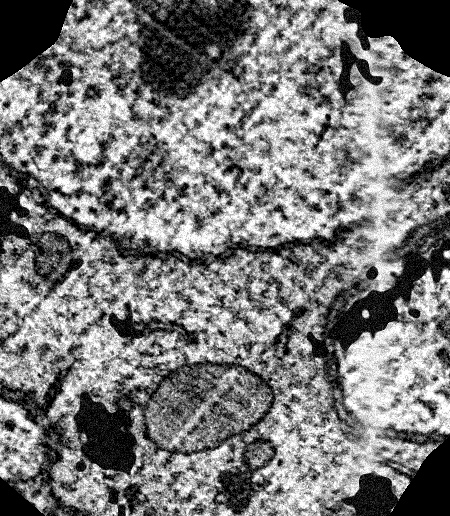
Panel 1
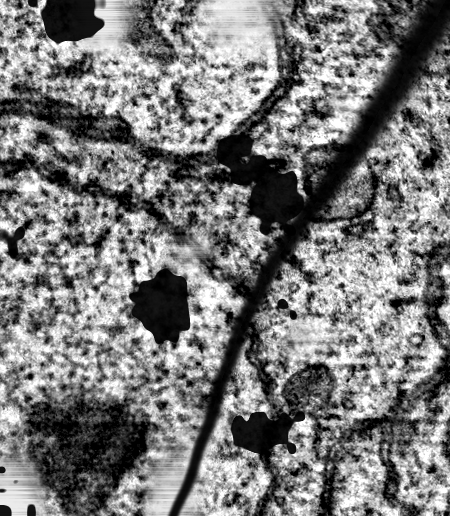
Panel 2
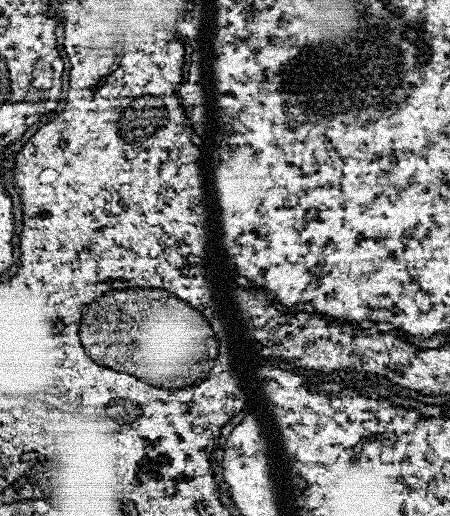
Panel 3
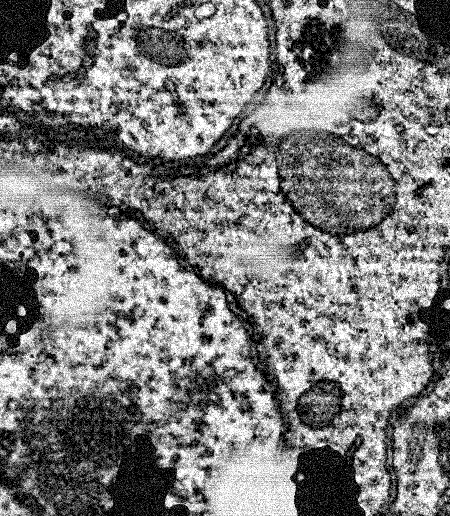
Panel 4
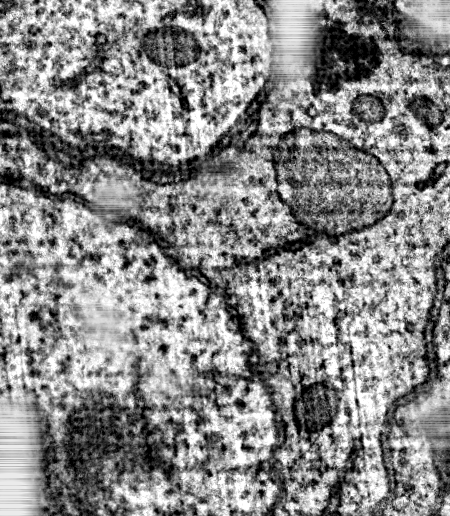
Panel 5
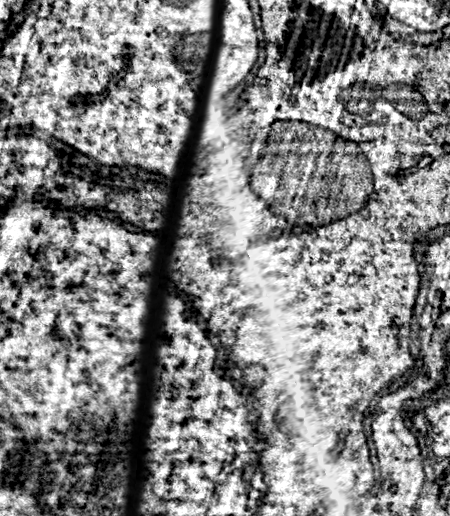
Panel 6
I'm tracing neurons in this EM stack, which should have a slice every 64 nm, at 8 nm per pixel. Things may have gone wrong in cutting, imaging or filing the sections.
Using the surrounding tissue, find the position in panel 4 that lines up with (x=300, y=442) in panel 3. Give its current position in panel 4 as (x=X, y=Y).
(x=128, y=71)

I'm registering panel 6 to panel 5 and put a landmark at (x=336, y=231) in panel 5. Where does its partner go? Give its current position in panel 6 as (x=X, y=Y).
(x=317, y=222)

